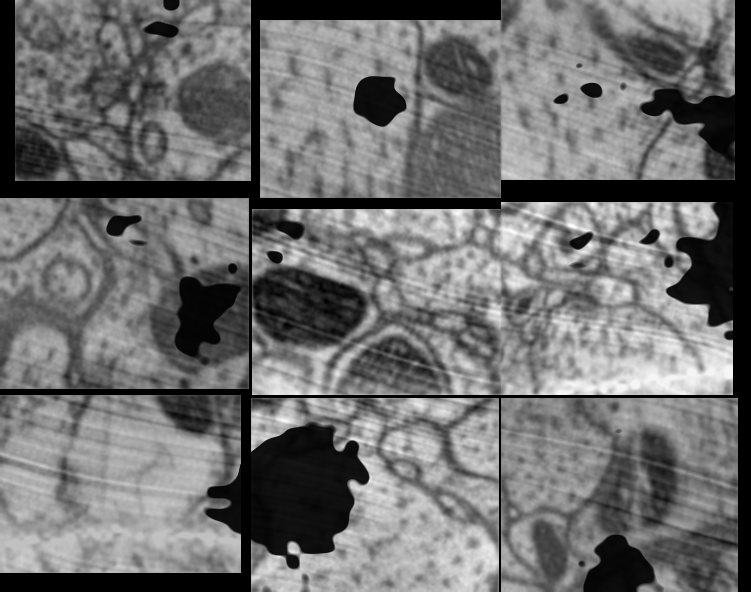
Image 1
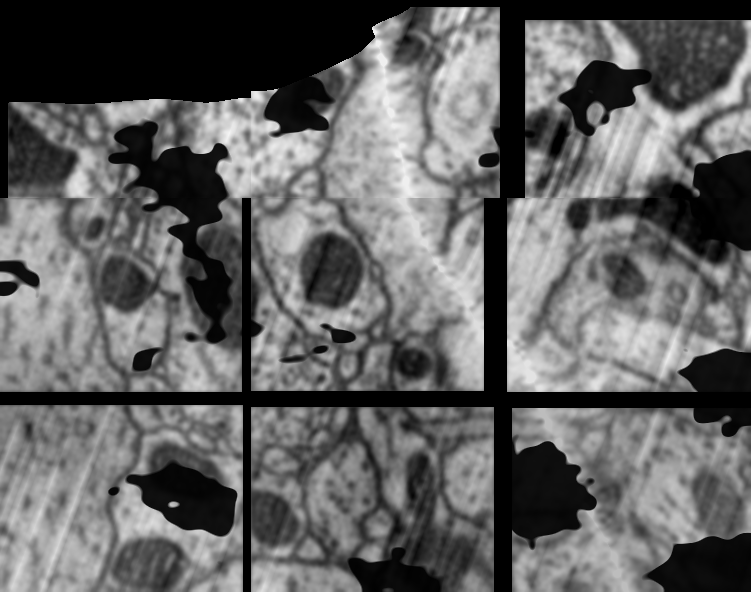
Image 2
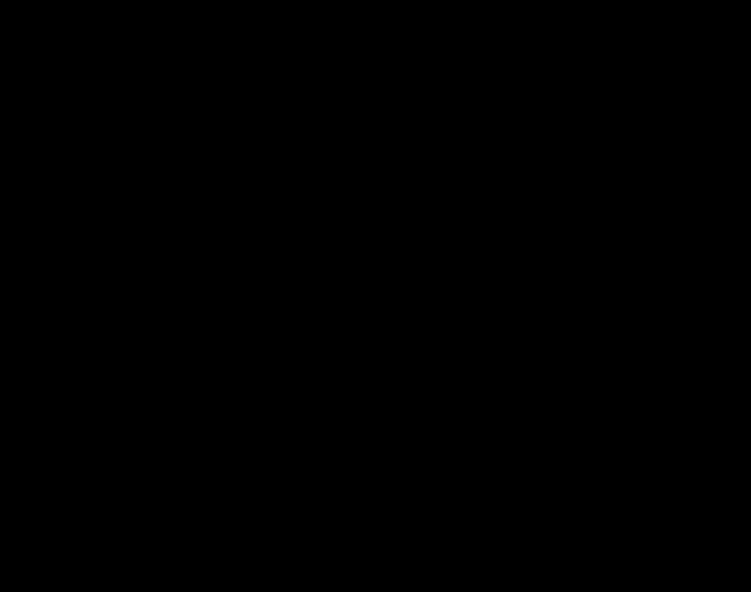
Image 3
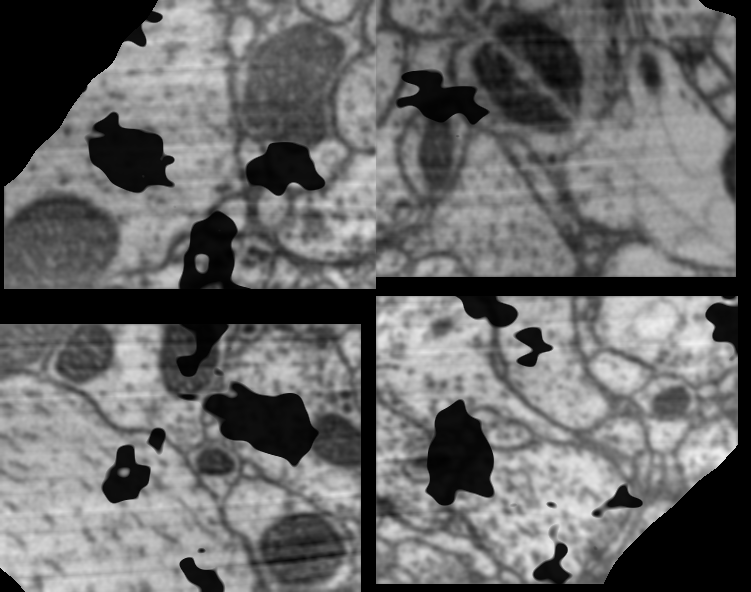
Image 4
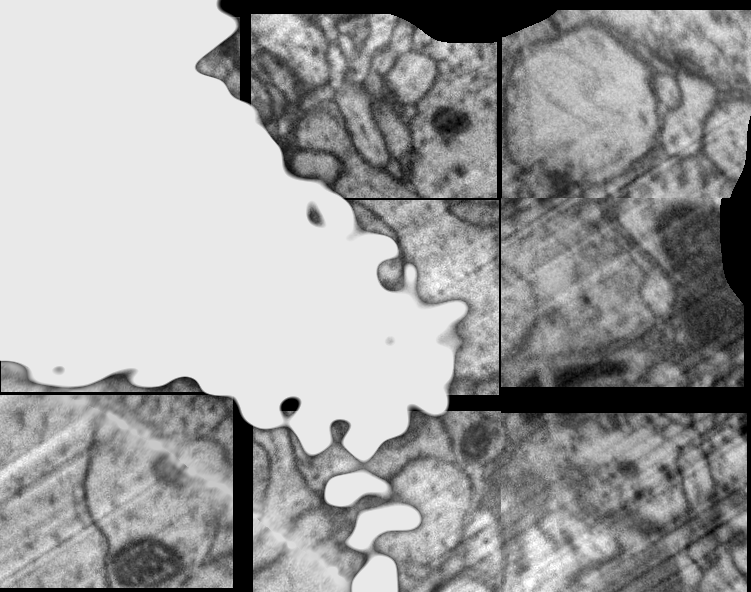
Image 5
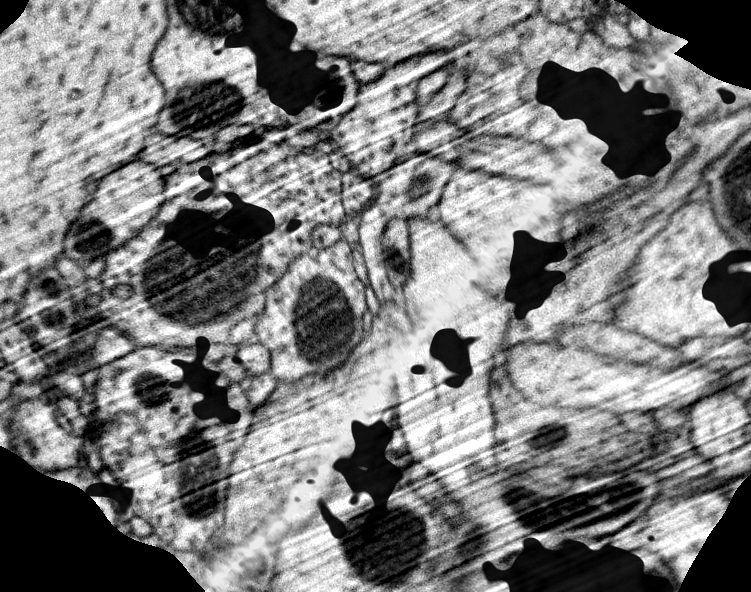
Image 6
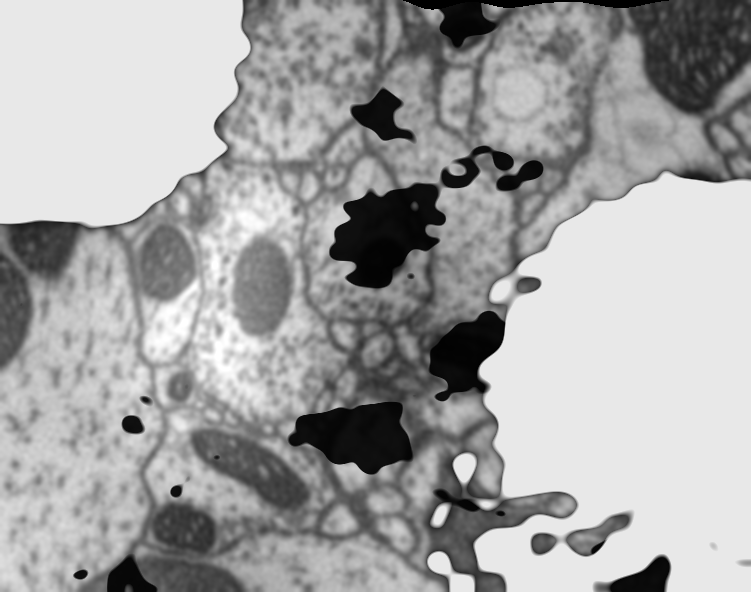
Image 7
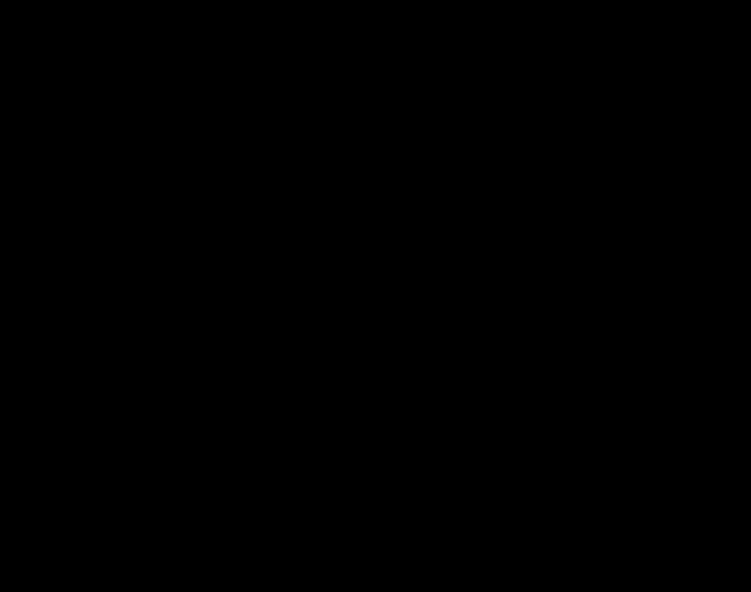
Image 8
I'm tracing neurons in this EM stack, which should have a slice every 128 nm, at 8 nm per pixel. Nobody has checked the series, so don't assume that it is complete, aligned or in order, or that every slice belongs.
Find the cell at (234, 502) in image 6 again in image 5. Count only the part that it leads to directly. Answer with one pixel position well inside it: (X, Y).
(478, 323)

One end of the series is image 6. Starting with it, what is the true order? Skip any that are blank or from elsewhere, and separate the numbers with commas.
6, 2, 7, 4, 1, 5

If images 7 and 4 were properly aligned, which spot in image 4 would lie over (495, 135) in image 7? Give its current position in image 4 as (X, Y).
(601, 321)

